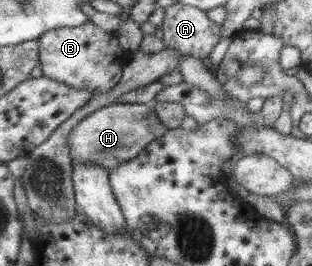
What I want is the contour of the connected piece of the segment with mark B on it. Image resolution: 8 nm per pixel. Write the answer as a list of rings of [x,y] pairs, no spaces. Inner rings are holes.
[[[87,19],[73,28],[49,29],[33,43],[37,46],[42,76],[74,89],[89,89],[100,94],[121,78],[121,69],[130,58],[130,53],[118,44],[116,32],[106,32]]]

